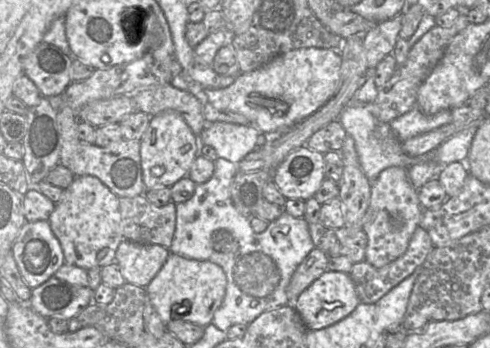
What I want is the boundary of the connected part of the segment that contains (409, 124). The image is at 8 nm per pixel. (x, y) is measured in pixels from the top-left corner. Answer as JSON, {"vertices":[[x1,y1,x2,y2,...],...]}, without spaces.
{"vertices":[[415,105,406,114,395,118,389,124,400,142,427,133,452,123,451,109,441,110,434,115,425,115]]}

